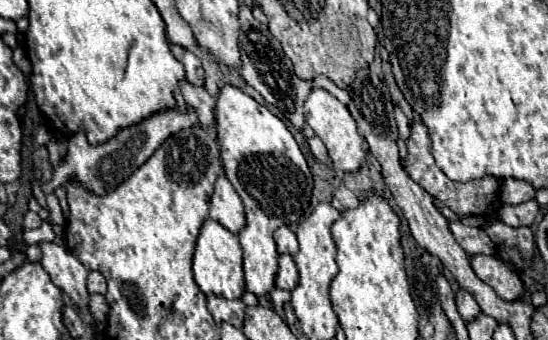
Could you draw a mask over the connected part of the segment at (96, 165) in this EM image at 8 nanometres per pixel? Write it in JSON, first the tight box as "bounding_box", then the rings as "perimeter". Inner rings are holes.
{"bounding_box":[53,105,199,195],"perimeter":[[[187,105],[187,111],[181,113],[179,107],[169,107],[169,109],[161,109],[153,115],[149,115],[147,119],[121,129],[115,137],[111,137],[105,143],[99,145],[91,145],[87,141],[85,131],[79,131],[75,135],[71,135],[69,139],[69,151],[67,157],[63,161],[63,165],[57,167],[55,175],[53,175],[53,185],[63,185],[69,177],[77,177],[81,181],[81,185],[97,195],[105,195],[109,193],[113,187],[117,187],[119,183],[123,183],[137,167],[141,167],[151,155],[153,151],[169,137],[179,133],[181,129],[193,127],[199,123],[197,117],[197,109]]]}

